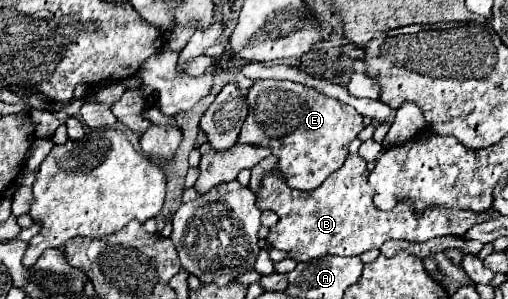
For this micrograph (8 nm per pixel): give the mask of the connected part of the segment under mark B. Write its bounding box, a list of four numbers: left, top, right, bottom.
[256,154,484,262]

